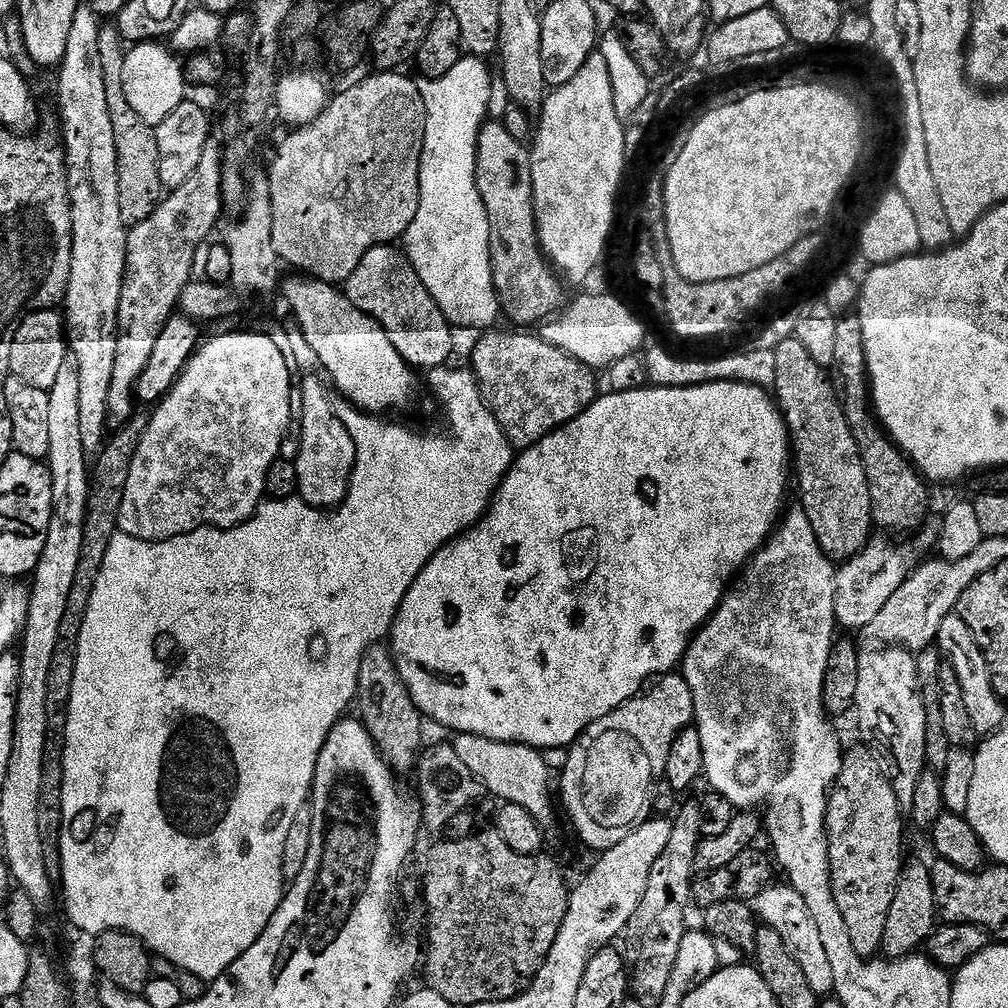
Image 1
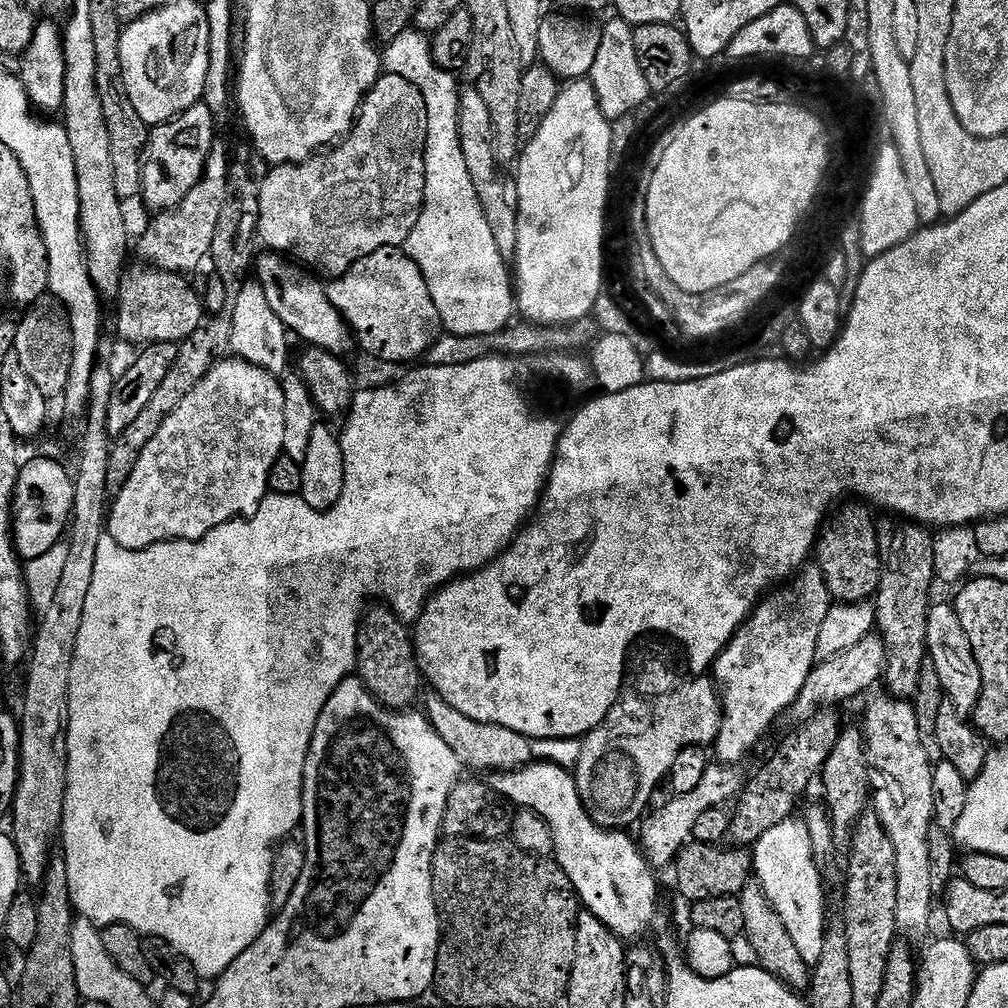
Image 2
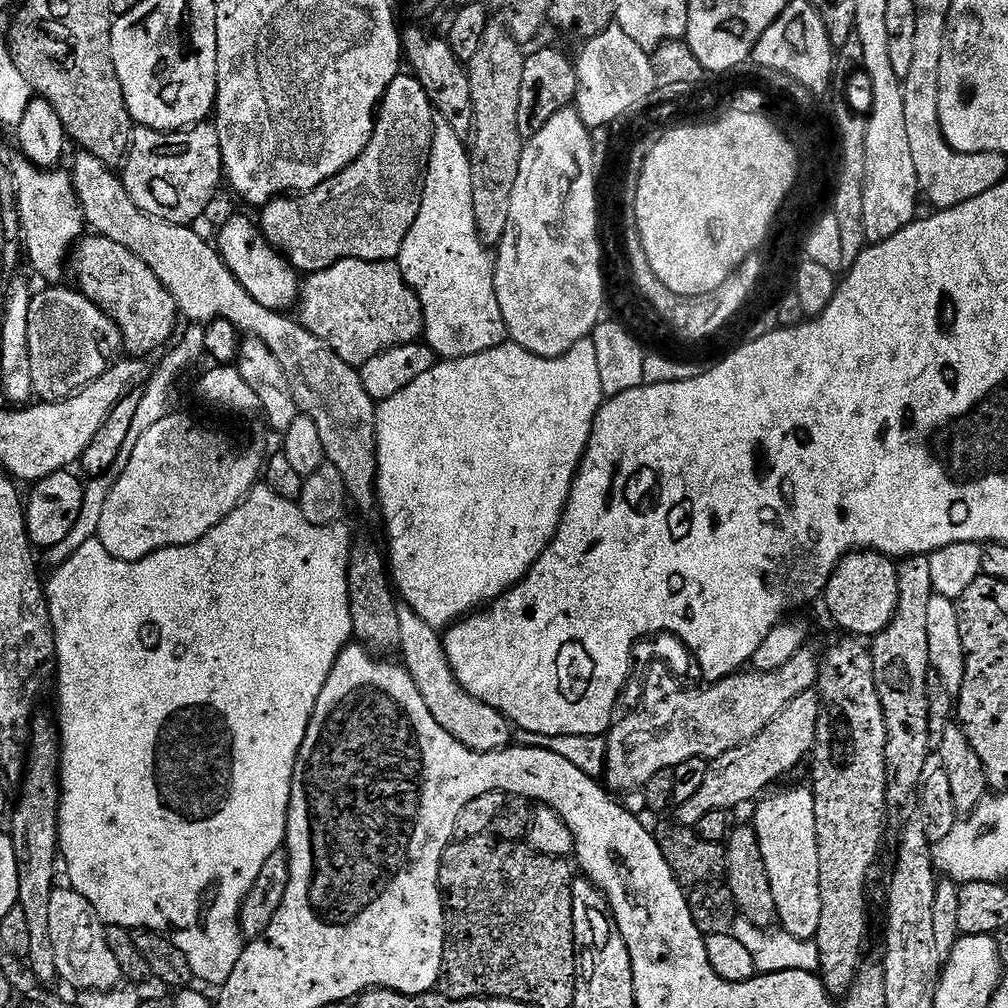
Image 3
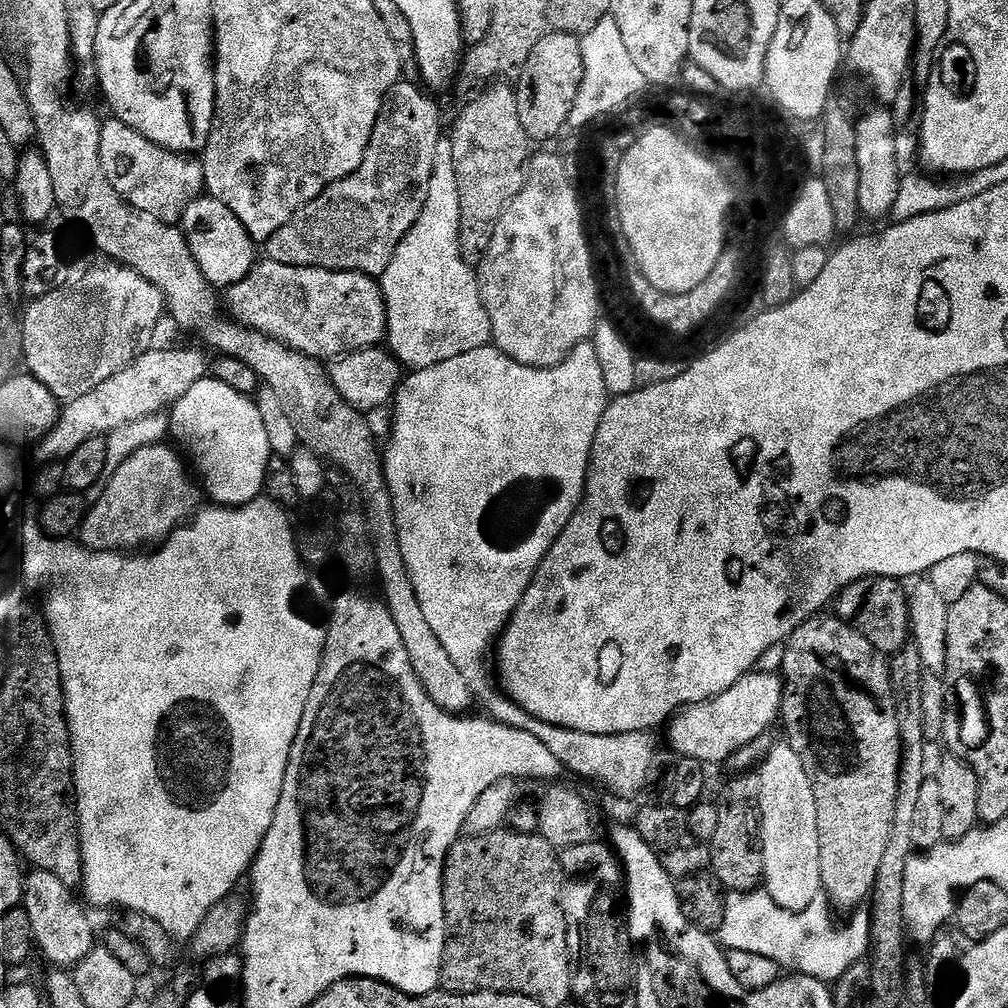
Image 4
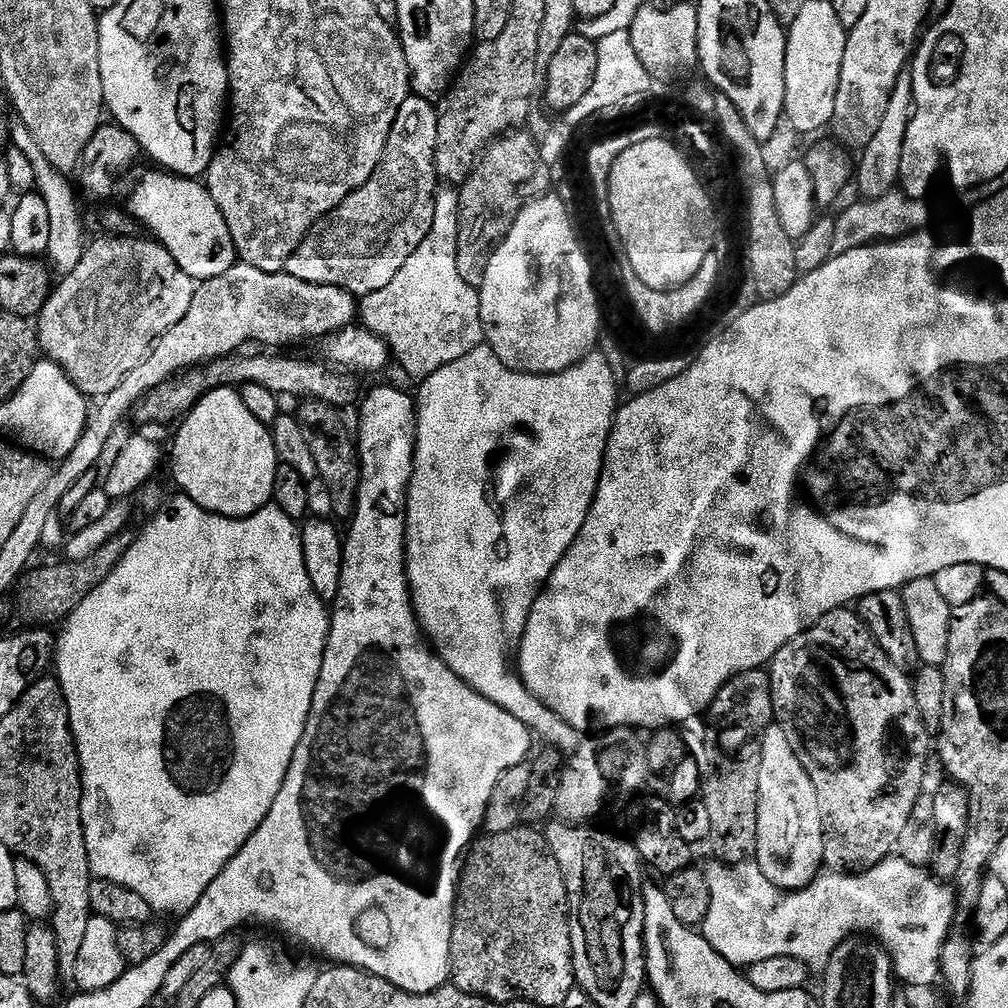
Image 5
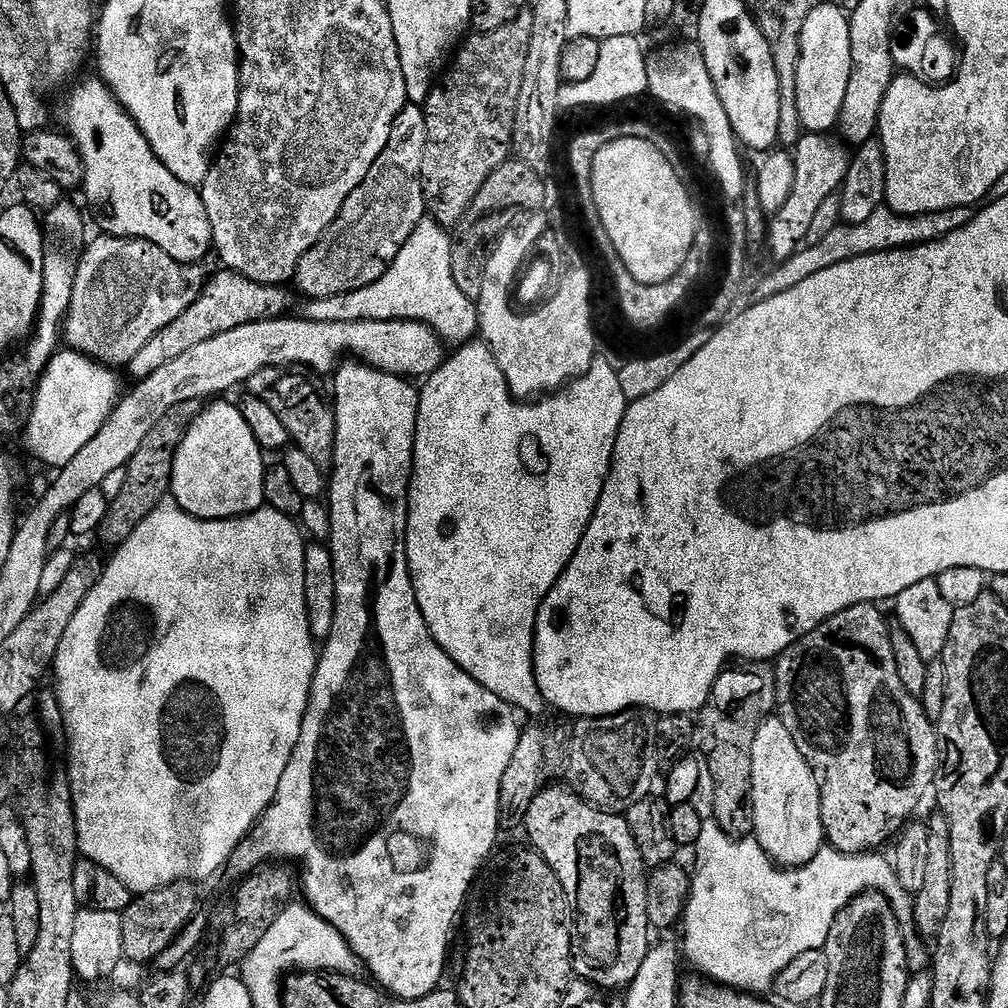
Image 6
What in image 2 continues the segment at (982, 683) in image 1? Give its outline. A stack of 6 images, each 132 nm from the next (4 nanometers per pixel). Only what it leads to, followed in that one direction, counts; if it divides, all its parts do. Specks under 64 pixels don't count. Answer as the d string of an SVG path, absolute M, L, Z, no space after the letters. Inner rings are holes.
M933 603L928 610L926 622L927 659L938 670L938 679L942 681L944 699L958 709L958 714L971 717L978 706L982 694L982 670L974 662L974 650L970 650L970 638L962 630L962 621L958 619L955 607L951 603Z

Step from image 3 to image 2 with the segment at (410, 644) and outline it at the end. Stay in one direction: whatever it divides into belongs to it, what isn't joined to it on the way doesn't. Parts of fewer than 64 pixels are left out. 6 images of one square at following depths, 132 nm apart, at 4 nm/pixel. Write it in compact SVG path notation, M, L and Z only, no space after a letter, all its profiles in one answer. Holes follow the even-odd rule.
M435 694L429 695L429 700L425 699L422 704L423 711L428 717L428 721L434 726L438 738L454 750L454 754L460 760L465 769L473 768L473 773L499 774L501 772L510 772L513 768L524 768L533 763L532 741L528 737L518 734L514 730L506 730L506 726L497 724L483 724L474 722L466 718L466 714L458 714L441 696Z

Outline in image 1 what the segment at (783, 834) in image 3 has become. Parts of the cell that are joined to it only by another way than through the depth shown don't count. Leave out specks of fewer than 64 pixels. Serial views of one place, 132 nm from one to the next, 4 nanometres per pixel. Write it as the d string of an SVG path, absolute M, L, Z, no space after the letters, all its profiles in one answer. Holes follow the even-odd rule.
M787 882L773 883L762 894L756 896L754 911L761 925L778 930L790 954L798 962L798 966L802 966L802 974L806 974L806 982L810 982L810 990L814 990L814 994L818 997L831 997L834 973L830 961L826 958L826 949L822 947L822 937L818 935L814 914L810 914L806 902L802 902L802 894L798 894L798 890L794 890Z

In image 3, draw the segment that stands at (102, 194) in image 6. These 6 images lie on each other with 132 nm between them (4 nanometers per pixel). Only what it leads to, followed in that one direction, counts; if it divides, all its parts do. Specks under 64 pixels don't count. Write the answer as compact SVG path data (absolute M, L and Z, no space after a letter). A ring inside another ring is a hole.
M232 216L220 228L218 251L224 258L224 264L232 271L234 278L258 302L275 312L284 312L295 305L300 298L301 277L295 268L268 243L263 232L255 223L244 216Z

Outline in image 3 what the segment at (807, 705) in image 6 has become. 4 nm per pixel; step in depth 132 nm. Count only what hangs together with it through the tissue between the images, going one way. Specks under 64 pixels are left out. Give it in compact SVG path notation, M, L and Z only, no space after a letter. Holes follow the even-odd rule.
M844 638L837 644L832 644L822 656L822 667L818 681L818 695L822 701L820 717L818 718L818 730L816 741L810 753L810 765L812 764L812 797L814 798L814 818L816 819L816 837L818 838L818 886L822 894L822 919L818 922L818 934L815 941L820 955L820 971L818 973L828 995L833 998L847 996L850 986L856 981L857 971L862 963L860 951L864 948L864 939L868 936L868 871L876 864L876 855L880 852L880 839L884 836L884 812L888 808L888 767L886 766L886 746L888 745L888 731L882 714L882 702L878 702L878 686L874 682L874 662L871 651L864 648L859 639Z

